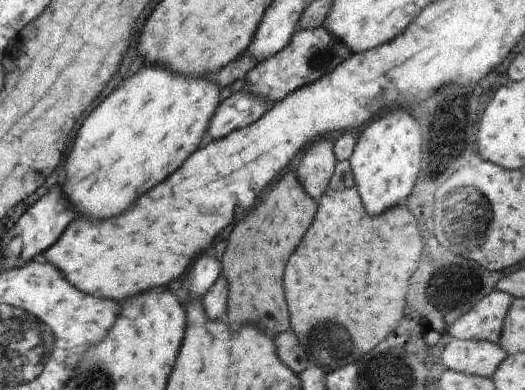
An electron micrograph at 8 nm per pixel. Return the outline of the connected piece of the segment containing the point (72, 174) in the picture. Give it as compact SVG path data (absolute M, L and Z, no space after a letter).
M143 66L131 78L127 78L115 92L111 92L83 122L71 154L65 162L63 188L73 206L87 218L119 216L133 200L171 176L207 139L207 128L219 102L220 88L211 76L187 78L175 74L163 66Z

